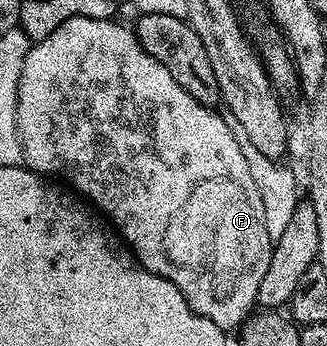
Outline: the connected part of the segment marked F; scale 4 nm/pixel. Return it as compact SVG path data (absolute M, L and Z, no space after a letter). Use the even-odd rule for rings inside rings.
M73 16L60 22L60 26L56 26L56 30L48 34L48 38L31 43L28 58L24 58L24 70L20 70L16 102L18 137L22 143L22 159L25 167L47 178L63 176L67 180L65 183L75 193L85 197L113 225L119 237L134 253L134 257L153 276L172 282L172 286L176 286L180 294L184 294L190 309L216 322L216 326L224 330L241 329L251 313L255 311L260 282L268 270L272 251L272 241L268 238L268 226L264 222L264 205L260 202L260 190L256 190L254 181L255 169L250 169L250 164L242 153L243 141L236 135L227 117L217 116L213 107L196 102L196 98L192 98L192 94L188 94L188 90L184 90L184 86L180 86L180 82L176 82L176 78L172 78L172 74L168 74L168 70L160 66L156 58L152 58L152 54L142 49L138 37L134 35L133 27L125 28L124 25L117 24L118 22L114 18L101 20L87 16Z

